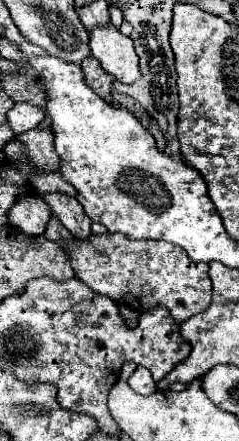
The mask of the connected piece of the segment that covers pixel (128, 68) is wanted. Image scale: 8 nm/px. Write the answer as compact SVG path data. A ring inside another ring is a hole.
M112 24L94 28L90 32L90 52L106 72L110 72L116 80L124 84L132 84L138 80L138 54L134 52L134 44L128 36L120 34L120 30Z

